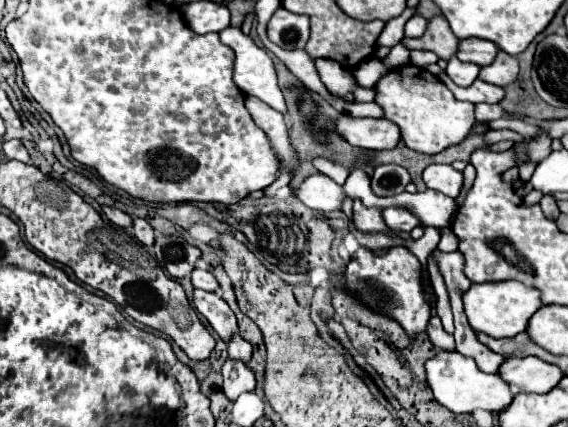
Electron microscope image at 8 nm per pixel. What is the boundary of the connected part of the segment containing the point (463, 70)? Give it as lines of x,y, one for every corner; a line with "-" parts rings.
451,58
445,72
447,76
457,84
457,86
469,86
473,84
473,80
479,76
479,66
477,64
469,64
469,62
461,62
457,58

